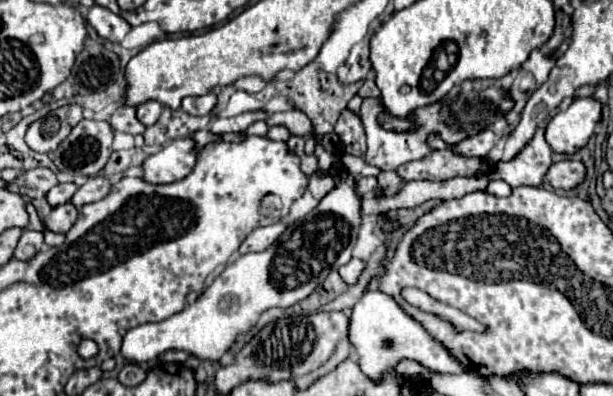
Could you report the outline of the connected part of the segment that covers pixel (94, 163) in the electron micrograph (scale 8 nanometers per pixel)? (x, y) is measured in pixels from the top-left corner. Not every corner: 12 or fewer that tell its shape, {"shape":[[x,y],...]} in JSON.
{"shape":[[82,119],[54,151],[70,177],[98,175],[112,153],[108,121]]}

